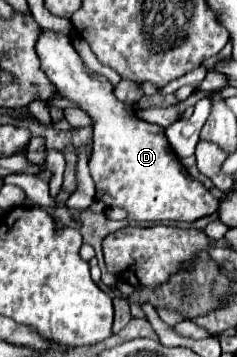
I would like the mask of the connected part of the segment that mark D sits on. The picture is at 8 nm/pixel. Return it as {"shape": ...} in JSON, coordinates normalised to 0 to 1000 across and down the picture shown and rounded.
{"shape":[[[177,84],[152,112],[152,151],[177,202],[245,258],[329,286],[388,325],[397,431],[380,443],[380,487],[405,515],[405,560],[430,560],[456,583],[506,577],[540,588],[540,616],[819,622],[920,594],[928,560],[861,515],[819,504],[709,420],[692,359],[565,331],[532,291],[481,280],[473,235],[354,185],[278,95]]]}

